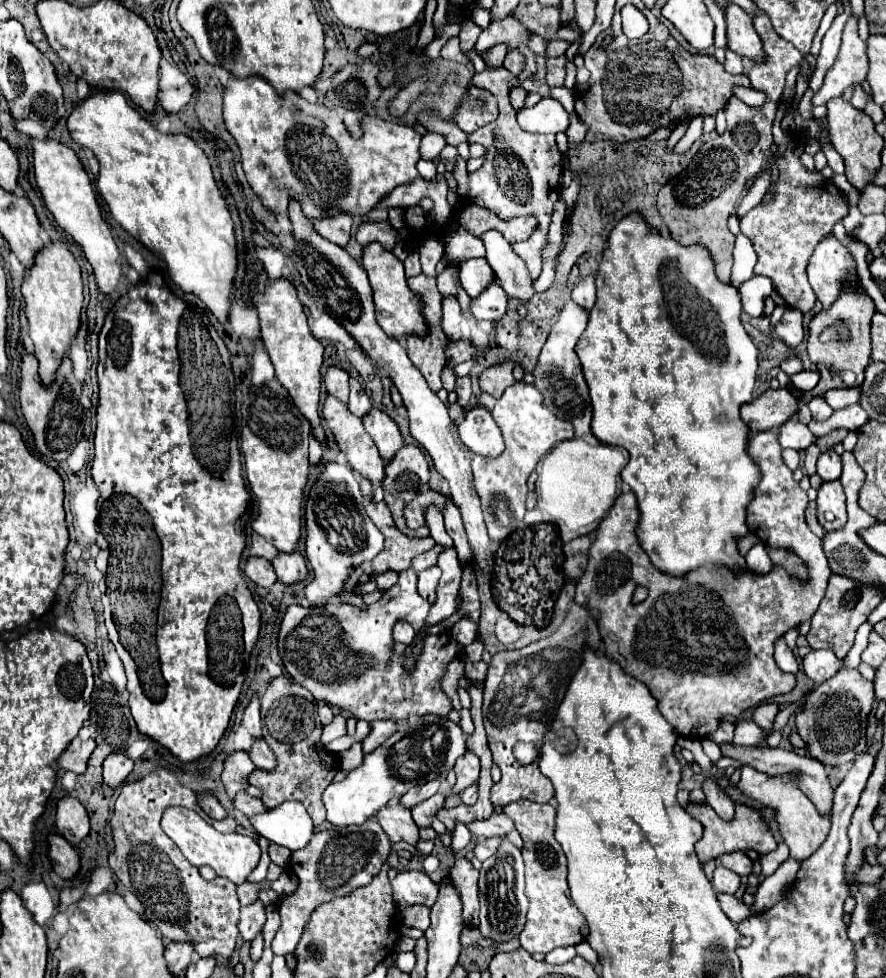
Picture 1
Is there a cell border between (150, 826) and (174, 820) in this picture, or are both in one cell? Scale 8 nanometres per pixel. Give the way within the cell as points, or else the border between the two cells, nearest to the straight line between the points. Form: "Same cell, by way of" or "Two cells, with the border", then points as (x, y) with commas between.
Two cells, with the border (187, 858), (181, 853), (176, 843), (171, 841), (171, 838), (162, 830), (161, 819), (164, 812), (169, 807), (186, 807), (197, 811), (213, 827)

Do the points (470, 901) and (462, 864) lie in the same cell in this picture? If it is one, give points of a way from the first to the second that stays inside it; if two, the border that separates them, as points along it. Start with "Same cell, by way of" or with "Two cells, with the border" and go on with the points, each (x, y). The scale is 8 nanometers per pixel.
Same cell, by way of (469, 882)

